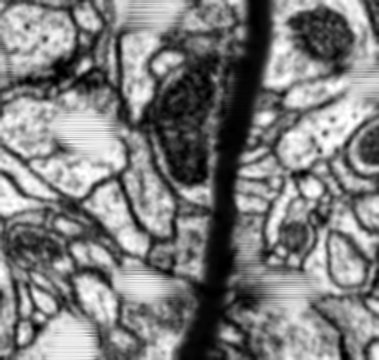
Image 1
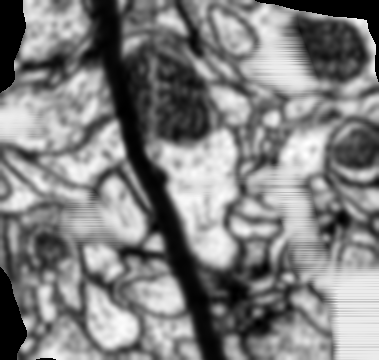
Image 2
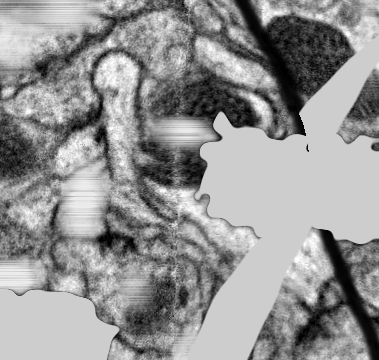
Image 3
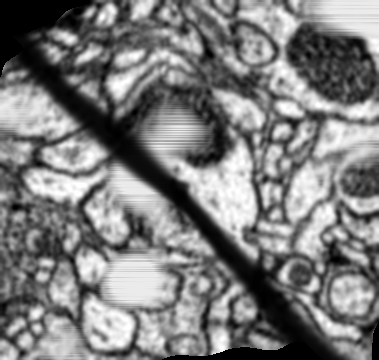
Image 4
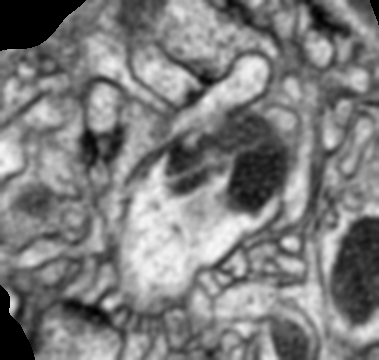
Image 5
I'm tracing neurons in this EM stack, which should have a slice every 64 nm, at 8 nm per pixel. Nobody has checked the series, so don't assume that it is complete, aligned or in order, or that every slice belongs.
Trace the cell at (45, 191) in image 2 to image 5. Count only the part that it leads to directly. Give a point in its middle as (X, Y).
(105, 57)

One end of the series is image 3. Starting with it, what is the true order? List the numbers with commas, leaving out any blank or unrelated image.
3, 5, 4, 2, 1

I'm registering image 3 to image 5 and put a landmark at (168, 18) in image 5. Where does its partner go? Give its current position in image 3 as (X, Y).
(26, 123)

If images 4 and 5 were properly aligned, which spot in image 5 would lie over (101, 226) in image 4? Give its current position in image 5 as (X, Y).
(98, 105)

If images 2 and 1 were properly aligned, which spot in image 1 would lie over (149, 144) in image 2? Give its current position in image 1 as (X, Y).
(207, 153)

